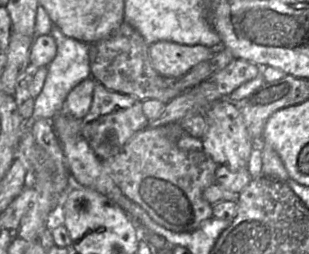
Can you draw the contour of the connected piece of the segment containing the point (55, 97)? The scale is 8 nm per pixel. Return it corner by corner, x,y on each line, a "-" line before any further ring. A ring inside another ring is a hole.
54,24
50,35
55,39
57,54
47,66
48,74
43,89
35,99
33,115
25,121
24,129
32,129
34,123
40,119
51,121
65,110
65,102
70,91
79,83
91,77
89,45
65,36

